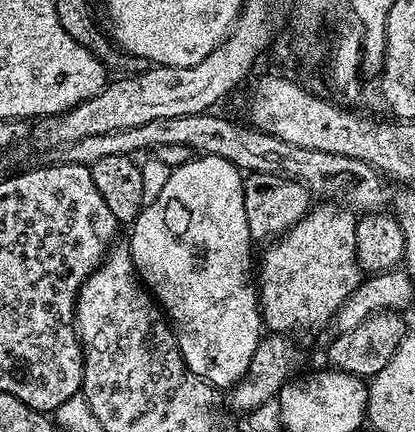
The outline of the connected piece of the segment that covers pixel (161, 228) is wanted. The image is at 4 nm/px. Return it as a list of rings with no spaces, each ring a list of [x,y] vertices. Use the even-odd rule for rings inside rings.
[[[200,154],[189,158],[188,162],[175,167],[169,173],[162,192],[158,192],[158,200],[145,205],[135,222],[131,223],[130,230],[132,230],[132,239],[127,239],[126,245],[132,253],[132,263],[136,269],[136,276],[144,283],[144,289],[155,298],[157,306],[164,311],[173,332],[176,334],[176,343],[182,352],[182,360],[186,360],[186,368],[190,368],[190,372],[194,372],[194,376],[206,380],[214,388],[221,388],[220,386],[231,388],[236,383],[241,382],[254,360],[254,352],[262,337],[262,315],[258,301],[258,286],[254,281],[254,258],[252,262],[254,243],[250,236],[250,228],[246,224],[242,171],[233,162],[217,154]]]

